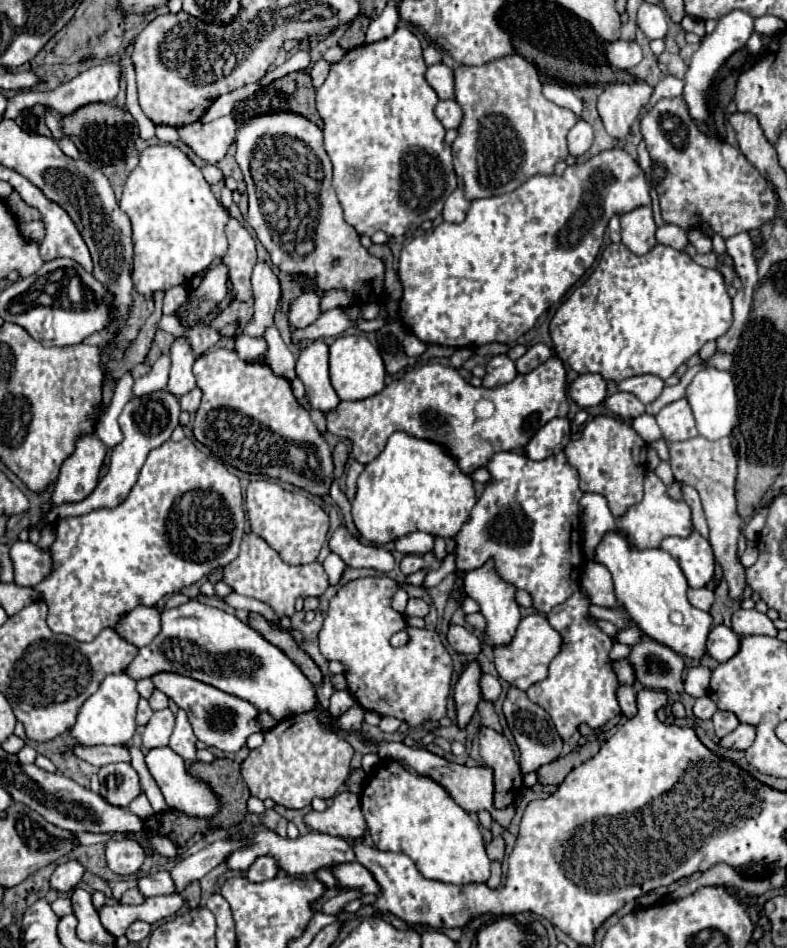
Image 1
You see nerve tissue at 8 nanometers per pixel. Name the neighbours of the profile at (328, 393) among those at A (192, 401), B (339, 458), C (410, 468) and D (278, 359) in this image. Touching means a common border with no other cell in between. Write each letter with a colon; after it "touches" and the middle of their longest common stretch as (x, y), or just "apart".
A: apart
B: apart
C: apart
D: touches (295, 367)

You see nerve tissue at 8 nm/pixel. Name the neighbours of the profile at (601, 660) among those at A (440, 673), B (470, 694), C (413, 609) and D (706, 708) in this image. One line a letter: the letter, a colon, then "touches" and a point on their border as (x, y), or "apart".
A: apart
B: apart
C: apart
D: apart

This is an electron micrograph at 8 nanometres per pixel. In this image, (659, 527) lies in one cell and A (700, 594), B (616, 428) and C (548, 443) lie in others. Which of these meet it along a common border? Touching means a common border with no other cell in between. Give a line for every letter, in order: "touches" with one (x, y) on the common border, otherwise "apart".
A: apart
B: touches (640, 500)
C: apart

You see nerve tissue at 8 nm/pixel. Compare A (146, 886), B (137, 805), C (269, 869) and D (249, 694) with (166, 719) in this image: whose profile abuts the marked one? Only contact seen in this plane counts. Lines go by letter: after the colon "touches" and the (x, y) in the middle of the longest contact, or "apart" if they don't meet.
A: apart
B: apart
C: apart
D: apart

